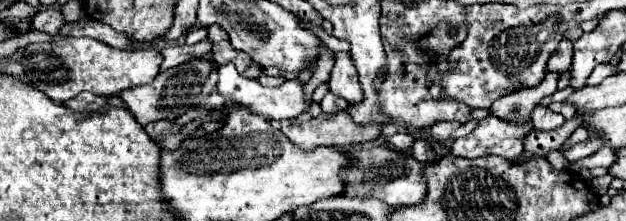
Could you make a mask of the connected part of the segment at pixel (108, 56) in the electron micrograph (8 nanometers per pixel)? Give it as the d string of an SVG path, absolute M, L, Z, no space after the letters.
M66 37L50 45L30 45L20 49L20 63L24 65L24 75L32 85L44 91L52 101L64 103L82 91L92 91L96 95L118 95L120 91L136 85L152 83L158 75L162 55L156 49L116 49L108 47L90 37Z

